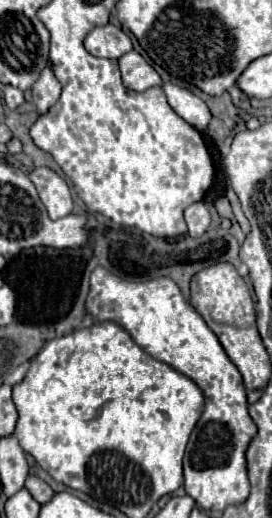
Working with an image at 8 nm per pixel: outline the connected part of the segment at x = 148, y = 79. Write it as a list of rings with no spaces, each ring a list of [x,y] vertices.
[[[131,50],[131,52],[127,52],[125,56],[119,58],[119,68],[121,68],[121,74],[123,74],[125,86],[131,88],[131,90],[143,92],[151,86],[161,86],[161,76],[135,50]]]

